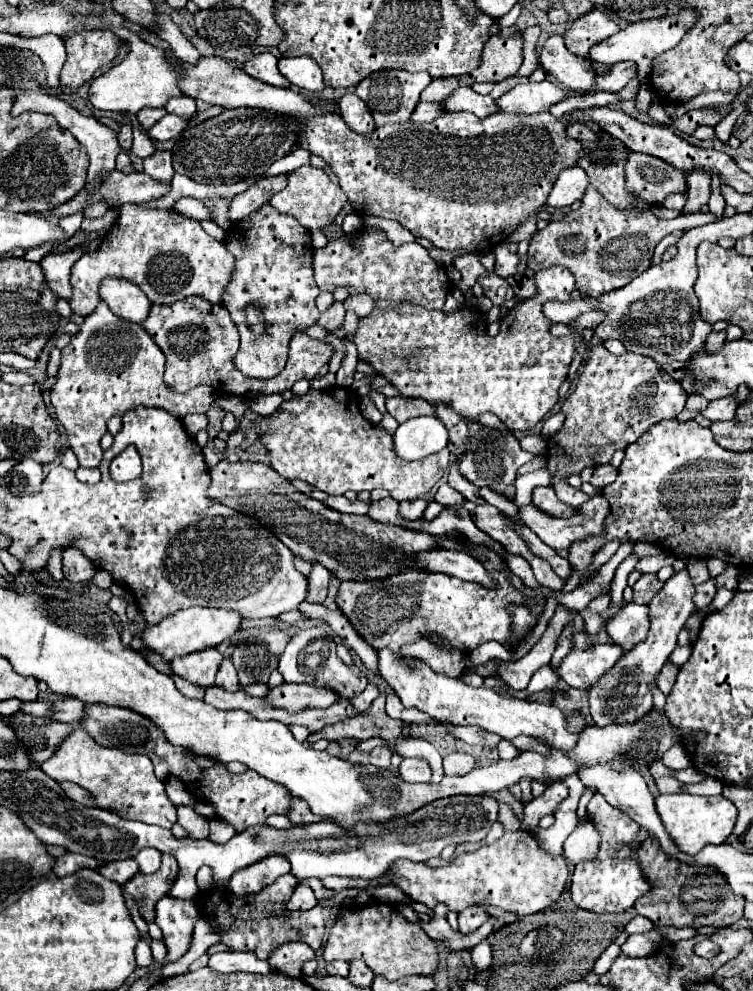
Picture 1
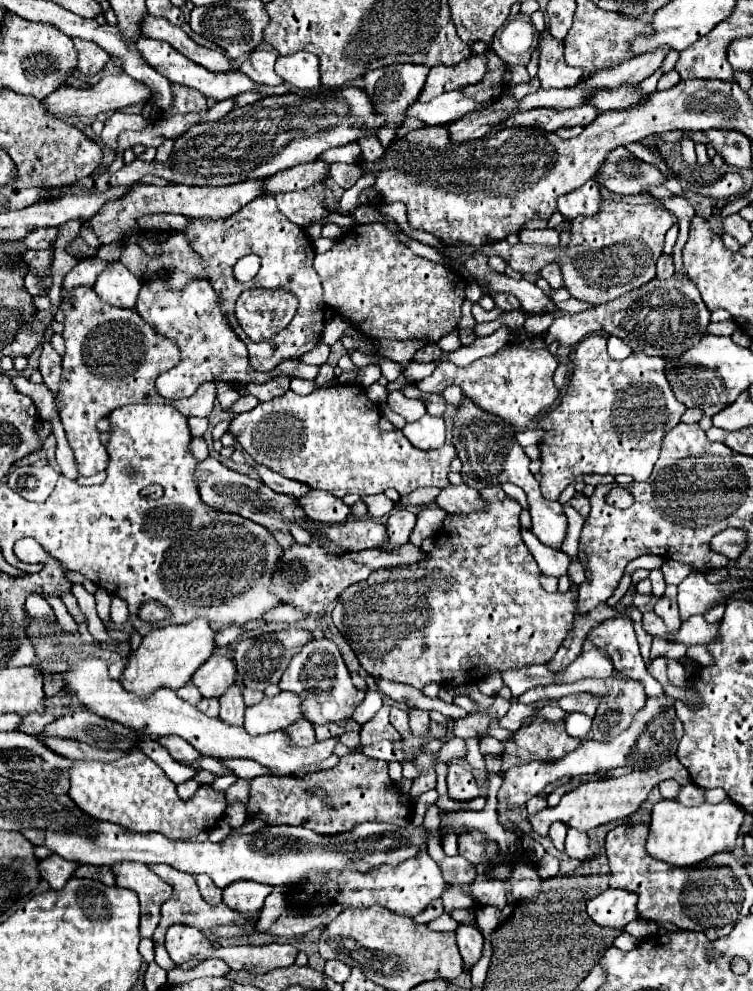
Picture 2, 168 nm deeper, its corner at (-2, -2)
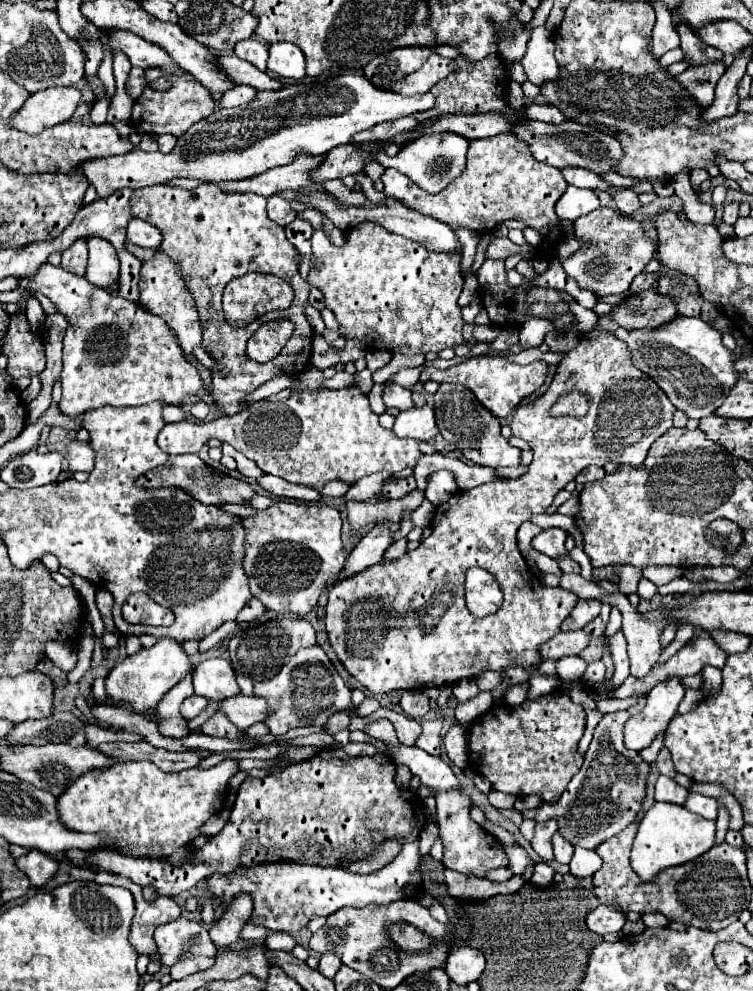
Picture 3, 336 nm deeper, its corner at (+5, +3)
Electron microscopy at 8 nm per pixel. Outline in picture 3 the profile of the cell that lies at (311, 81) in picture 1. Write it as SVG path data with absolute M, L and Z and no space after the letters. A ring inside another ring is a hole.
M292 42L272 44L270 58L268 58L268 70L276 72L282 78L294 78L294 80L304 78L306 70L304 70L302 50Z

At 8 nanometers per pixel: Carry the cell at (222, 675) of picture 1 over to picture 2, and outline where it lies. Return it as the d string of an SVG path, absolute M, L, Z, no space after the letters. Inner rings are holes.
M233 683L219 699L221 699L219 719L225 719L227 723L233 723L233 725L243 725L245 703L243 703L243 695L241 695L241 685Z

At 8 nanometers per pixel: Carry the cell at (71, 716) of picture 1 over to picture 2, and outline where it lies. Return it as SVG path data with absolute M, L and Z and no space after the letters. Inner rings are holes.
M45 711L45 713L29 713L29 715L23 719L19 731L25 731L27 735L35 735L35 737L39 737L41 731L43 731L49 723L53 723L55 719L57 719L57 717L51 715L49 711Z

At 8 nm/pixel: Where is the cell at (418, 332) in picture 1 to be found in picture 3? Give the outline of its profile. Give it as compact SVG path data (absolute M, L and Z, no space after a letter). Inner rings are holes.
M482 356L482 358L470 358L462 364L450 366L448 370L436 370L436 368L424 368L420 382L454 382L454 384L462 384L468 386L474 396L478 398L478 402L482 402L482 406L486 406L496 418L506 418L522 398L526 398L528 394L532 394L534 390L538 390L544 380L546 380L546 372L548 366L544 362L532 362L528 366L520 366L520 364L512 364L510 360L502 358L502 356Z

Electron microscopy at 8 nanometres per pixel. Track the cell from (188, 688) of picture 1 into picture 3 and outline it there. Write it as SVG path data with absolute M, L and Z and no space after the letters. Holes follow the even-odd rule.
M186 674L172 690L166 692L166 696L158 704L158 718L160 718L160 734L170 736L170 738L182 738L188 732L184 728L184 718L180 716L180 704L184 698L192 696L192 674Z

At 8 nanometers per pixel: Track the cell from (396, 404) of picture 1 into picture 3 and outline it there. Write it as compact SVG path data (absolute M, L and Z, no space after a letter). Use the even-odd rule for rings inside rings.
M386 384L382 398L384 398L384 404L386 406L398 408L398 410L408 410L408 408L414 406L412 392L408 388L398 386L398 384Z

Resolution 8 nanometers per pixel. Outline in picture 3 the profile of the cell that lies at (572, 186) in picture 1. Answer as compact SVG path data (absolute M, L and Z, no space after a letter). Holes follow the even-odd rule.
M568 186L568 190L562 194L562 198L556 204L556 214L560 220L574 222L576 218L590 214L598 206L600 202L594 190L582 190L576 186Z

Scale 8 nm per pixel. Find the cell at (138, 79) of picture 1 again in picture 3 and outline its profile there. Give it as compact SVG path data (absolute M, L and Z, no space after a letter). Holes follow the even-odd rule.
M74 86L40 90L32 94L16 114L12 114L10 126L26 134L40 134L46 128L70 120L80 100L82 94Z

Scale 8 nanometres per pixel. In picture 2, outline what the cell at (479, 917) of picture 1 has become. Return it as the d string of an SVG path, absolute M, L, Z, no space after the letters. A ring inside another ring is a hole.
M459 925L457 927L457 945L463 957L463 963L467 967L473 967L473 963L481 957L483 949L483 935L475 925Z

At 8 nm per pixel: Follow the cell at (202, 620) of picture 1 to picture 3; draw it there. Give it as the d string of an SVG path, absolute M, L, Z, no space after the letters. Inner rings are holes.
M160 638L156 646L142 648L138 654L124 658L110 672L110 676L106 678L106 694L116 704L124 704L126 702L126 706L130 706L134 712L142 714L142 712L154 708L162 700L162 696L174 684L178 684L180 678L186 676L186 672L190 668L192 668L190 658L180 648L180 644L176 644L172 638Z

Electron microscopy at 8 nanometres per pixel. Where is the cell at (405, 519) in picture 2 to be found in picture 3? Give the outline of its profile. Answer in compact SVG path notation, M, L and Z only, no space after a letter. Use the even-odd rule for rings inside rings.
M376 526L372 528L364 538L362 542L350 552L350 556L346 558L346 566L340 574L340 580L346 580L346 578L352 578L356 574L360 574L362 570L374 566L374 564L380 564L382 562L382 556L384 556L384 550L392 544L390 540L390 530L388 526Z

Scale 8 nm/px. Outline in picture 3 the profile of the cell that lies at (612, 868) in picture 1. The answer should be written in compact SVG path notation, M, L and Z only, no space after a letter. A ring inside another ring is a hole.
M598 906L596 910L592 910L586 918L586 926L590 932L604 936L610 932L618 932L622 930L622 926L626 924L624 912L616 910L616 906Z

